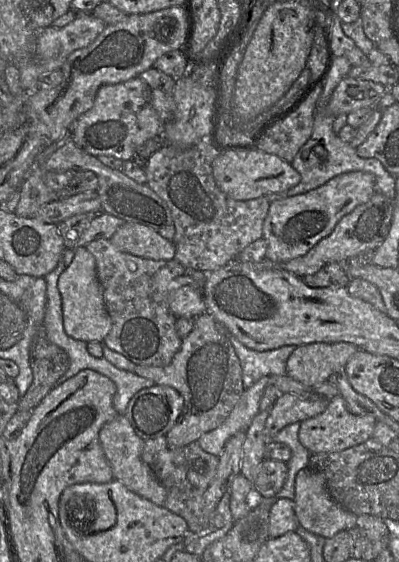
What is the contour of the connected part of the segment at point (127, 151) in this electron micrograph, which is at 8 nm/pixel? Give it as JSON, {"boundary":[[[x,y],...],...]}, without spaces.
{"boundary":[[[141,78],[100,87],[90,110],[80,115],[70,132],[74,143],[93,156],[132,160],[136,149],[153,137],[162,137],[164,122],[150,101],[150,89]]]}

